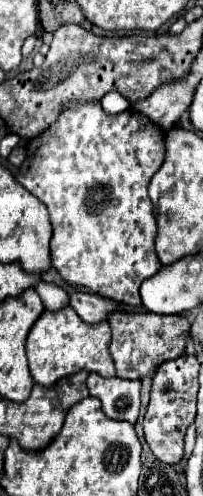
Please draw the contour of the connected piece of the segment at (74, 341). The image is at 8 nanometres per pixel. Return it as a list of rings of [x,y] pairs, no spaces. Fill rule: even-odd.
[[[64,306],[54,312],[44,310],[26,338],[26,354],[32,378],[42,386],[52,386],[56,380],[80,370],[96,372],[100,376],[114,376],[114,362],[110,358],[108,346],[110,324],[106,320],[102,320],[100,324],[82,322],[82,318],[78,318],[78,314],[74,314],[70,306]]]

